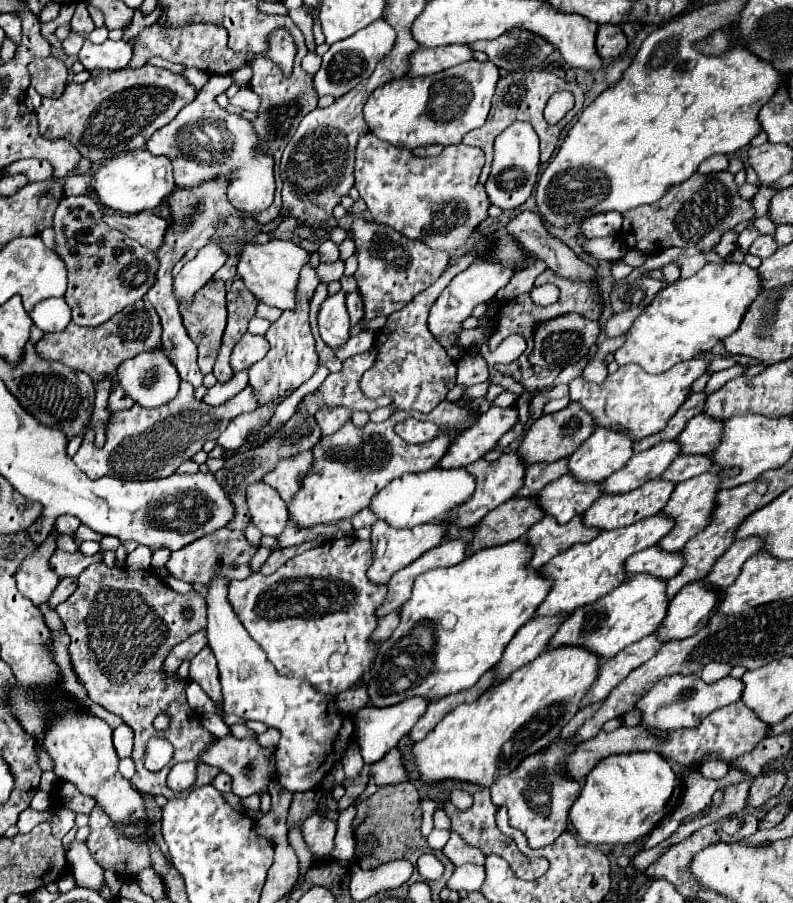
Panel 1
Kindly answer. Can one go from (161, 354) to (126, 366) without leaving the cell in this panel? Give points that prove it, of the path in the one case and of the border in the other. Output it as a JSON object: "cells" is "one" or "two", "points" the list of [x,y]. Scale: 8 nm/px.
{"cells":"one","points":[[143,364]]}

